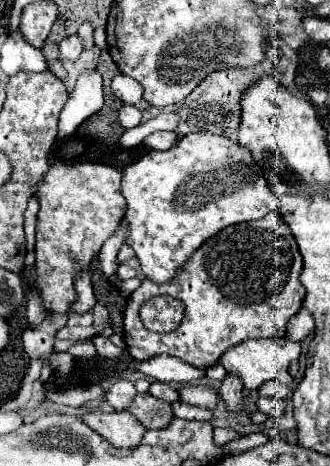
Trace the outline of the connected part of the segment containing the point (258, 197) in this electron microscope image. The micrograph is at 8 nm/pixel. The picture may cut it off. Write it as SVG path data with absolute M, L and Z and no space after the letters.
M212 133L182 135L170 149L150 151L140 161L128 165L122 177L122 195L128 203L128 235L124 243L134 249L142 271L156 283L172 279L172 275L176 275L176 271L184 265L184 259L188 259L188 255L192 255L192 251L196 251L204 239L216 235L216 231L234 223L260 219L278 209L278 197L262 169L252 159L252 153L240 147L236 141Z

